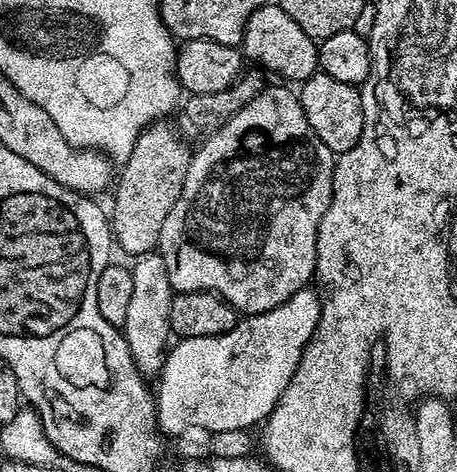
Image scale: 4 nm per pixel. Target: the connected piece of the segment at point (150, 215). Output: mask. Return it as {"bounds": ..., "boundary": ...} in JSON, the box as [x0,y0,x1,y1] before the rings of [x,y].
{"bounds":[111,122,190,258],"boundary":[[[154,122],[141,131],[131,158],[120,165],[112,189],[111,231],[116,247],[122,248],[130,258],[147,255],[160,245],[163,222],[167,222],[167,214],[171,214],[171,206],[175,206],[175,198],[179,198],[187,178],[190,145],[172,123],[165,123],[169,122]]]}

